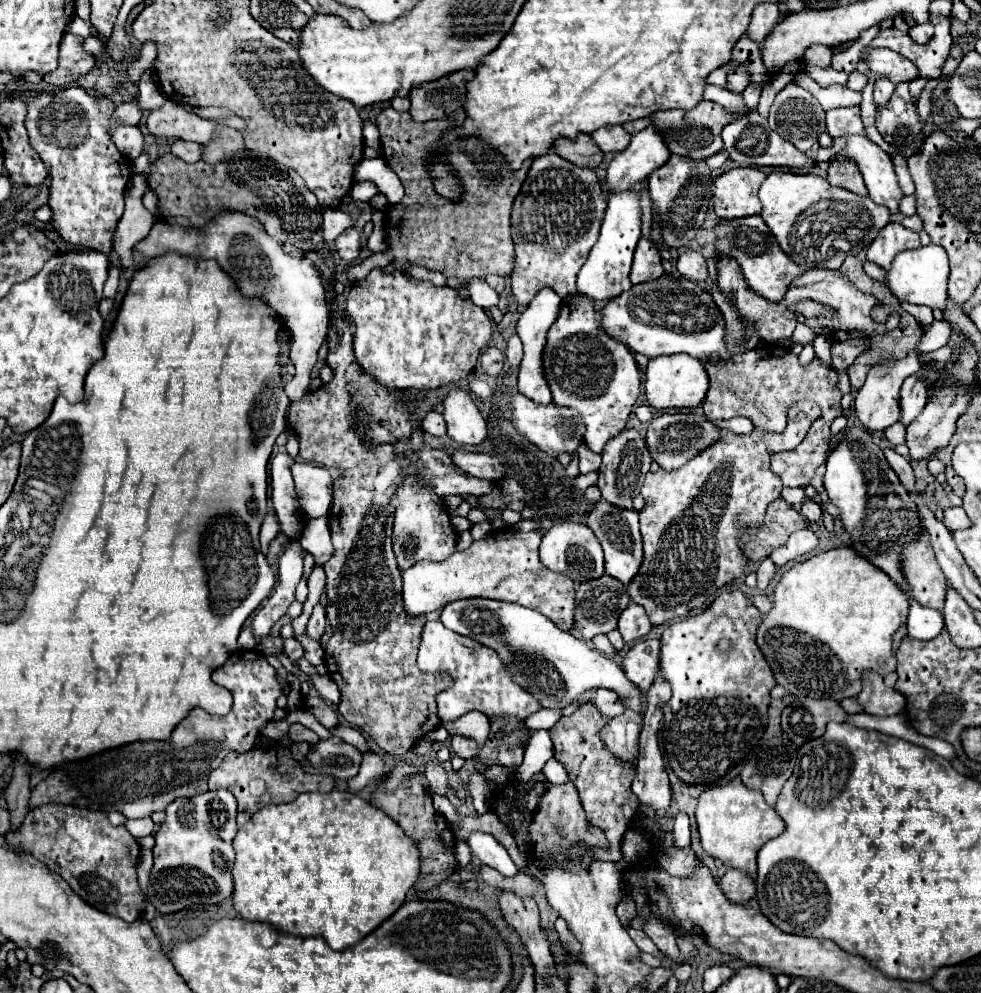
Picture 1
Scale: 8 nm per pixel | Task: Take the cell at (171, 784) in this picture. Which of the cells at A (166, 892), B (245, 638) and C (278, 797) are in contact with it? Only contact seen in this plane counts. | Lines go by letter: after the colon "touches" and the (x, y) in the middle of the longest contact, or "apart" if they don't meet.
A: touches (185, 797)
B: touches (246, 649)
C: touches (222, 760)

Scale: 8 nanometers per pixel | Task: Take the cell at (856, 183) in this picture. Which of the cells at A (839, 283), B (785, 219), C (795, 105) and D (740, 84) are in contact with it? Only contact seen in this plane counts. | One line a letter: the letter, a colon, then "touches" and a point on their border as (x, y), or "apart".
A: apart
B: touches (844, 188)
C: apart
D: apart

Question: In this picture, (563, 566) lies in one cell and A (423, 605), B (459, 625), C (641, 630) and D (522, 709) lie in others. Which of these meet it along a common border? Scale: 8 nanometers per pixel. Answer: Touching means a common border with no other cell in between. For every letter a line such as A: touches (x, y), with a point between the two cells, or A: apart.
A: touches (548, 567)
B: apart
C: apart
D: apart

